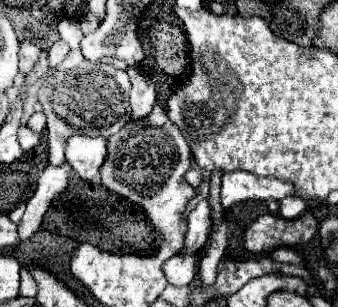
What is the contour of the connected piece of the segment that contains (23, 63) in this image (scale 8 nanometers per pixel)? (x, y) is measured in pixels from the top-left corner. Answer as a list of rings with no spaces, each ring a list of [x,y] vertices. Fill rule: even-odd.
[[[22,40],[20,42],[20,52],[18,52],[18,58],[20,58],[20,70],[24,74],[28,74],[32,70],[32,66],[36,64],[38,60],[38,54],[40,54],[40,46],[34,44],[32,40]]]

